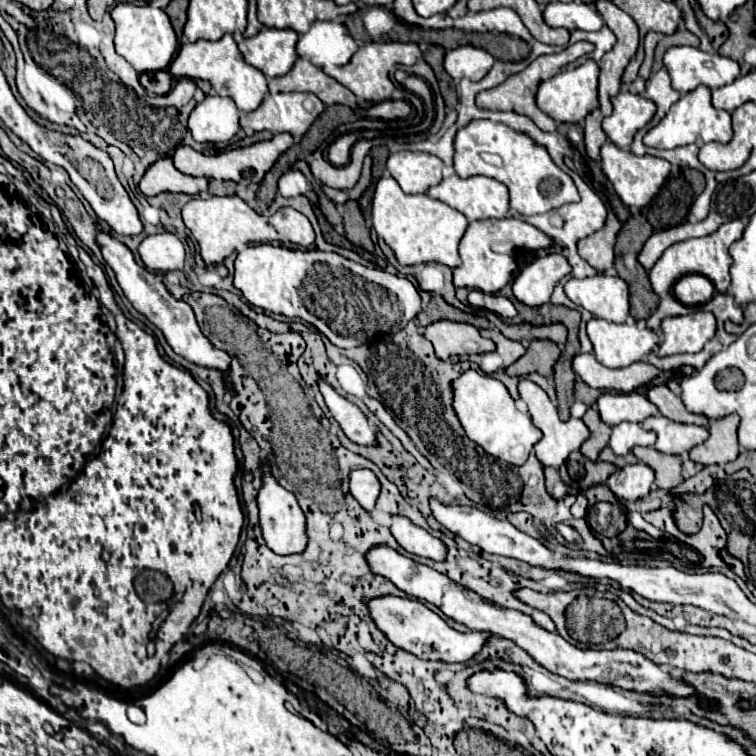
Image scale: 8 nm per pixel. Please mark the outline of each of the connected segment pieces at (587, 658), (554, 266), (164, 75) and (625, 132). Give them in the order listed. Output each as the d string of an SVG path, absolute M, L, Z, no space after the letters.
M371 546L365 552L365 560L375 574L391 580L407 596L435 604L445 616L467 626L469 630L491 632L491 634L497 634L501 638L515 642L519 648L529 652L535 658L535 662L539 662L541 666L545 666L553 674L565 676L569 680L593 680L593 682L621 686L625 690L637 690L637 692L653 692L653 694L667 692L673 696L687 696L693 692L691 686L675 680L669 672L665 672L661 666L649 662L645 656L637 654L635 650L629 650L629 648L581 650L581 648L569 644L567 640L563 640L557 632L549 632L549 630L537 626L531 616L527 616L519 610L509 610L509 608L497 606L493 602L487 602L479 594L449 580L445 574L441 574L425 564L417 564L415 560L399 554L397 550L389 548L389 546Z
M549 252L545 256L529 258L521 264L521 270L513 280L513 294L527 306L541 306L549 302L553 288L569 272L571 266L561 254Z
M225 34L221 40L197 40L193 44L181 44L179 54L175 56L175 60L171 62L169 70L159 70L155 74L141 74L141 84L145 90L153 92L153 94L167 94L173 86L173 80L177 78L201 78L201 80L209 80L214 91L219 96L229 96L239 110L251 112L255 110L261 102L263 96L267 92L267 78L261 70L249 66L239 48L237 42L233 40L231 34Z
M621 90L611 98L613 114L603 118L603 130L619 148L629 148L633 142L633 134L647 126L647 122L655 114L655 104L639 94L631 94Z

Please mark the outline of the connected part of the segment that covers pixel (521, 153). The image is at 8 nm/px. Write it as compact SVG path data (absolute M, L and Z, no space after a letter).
M471 120L467 126L457 130L453 168L461 178L483 174L503 182L509 188L511 210L519 212L521 216L543 214L567 202L579 202L571 176L551 160L547 148L501 122Z

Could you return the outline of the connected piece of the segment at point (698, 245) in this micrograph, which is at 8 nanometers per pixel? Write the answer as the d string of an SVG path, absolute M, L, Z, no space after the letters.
M729 220L725 222L719 230L715 230L713 234L709 236L701 236L701 238L689 238L689 240L683 240L683 242L677 242L673 246L669 246L663 256L657 260L657 264L651 268L649 272L649 280L651 280L651 286L657 294L663 294L663 292L669 292L673 288L673 284L685 276L685 274L703 274L707 276L717 290L727 290L729 284L731 284L731 278L729 278L729 268L733 264L733 258L729 256L729 246L741 238L743 234L743 222L741 220Z

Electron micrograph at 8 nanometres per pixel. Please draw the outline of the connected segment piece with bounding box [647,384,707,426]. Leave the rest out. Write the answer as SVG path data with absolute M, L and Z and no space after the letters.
M665 384L659 386L651 386L647 390L649 400L659 408L659 412L667 418L671 418L673 422L683 422L683 424L697 424L697 426L707 426L707 418L699 416L699 414L691 414L685 410L681 398L669 390Z

